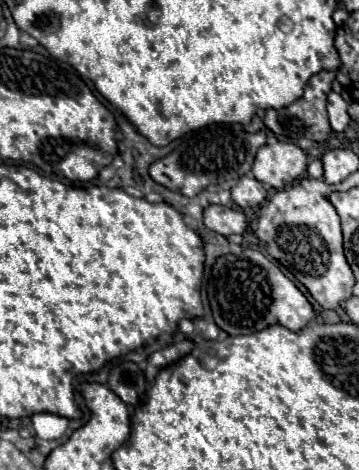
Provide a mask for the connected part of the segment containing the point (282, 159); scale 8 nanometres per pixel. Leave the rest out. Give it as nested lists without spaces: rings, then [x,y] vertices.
[[[290,142],[262,146],[256,154],[252,174],[258,182],[276,190],[288,188],[306,172],[306,154]]]

